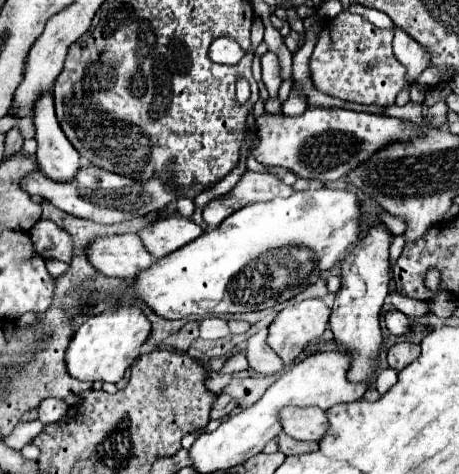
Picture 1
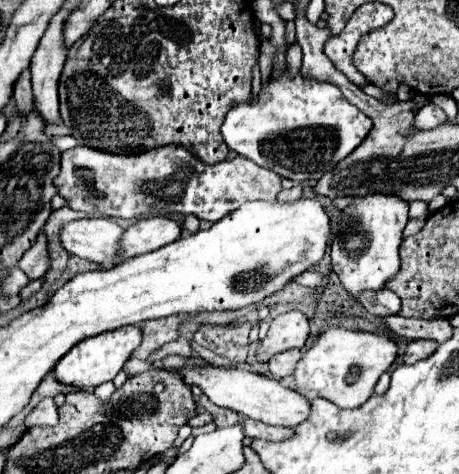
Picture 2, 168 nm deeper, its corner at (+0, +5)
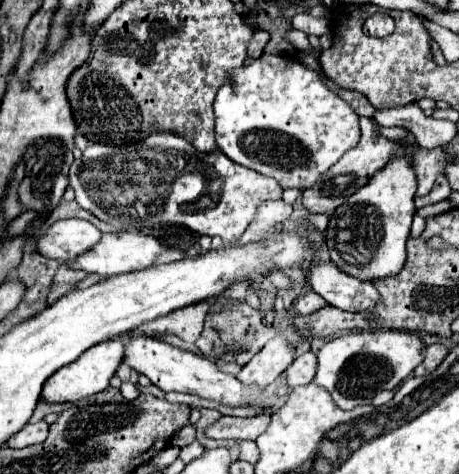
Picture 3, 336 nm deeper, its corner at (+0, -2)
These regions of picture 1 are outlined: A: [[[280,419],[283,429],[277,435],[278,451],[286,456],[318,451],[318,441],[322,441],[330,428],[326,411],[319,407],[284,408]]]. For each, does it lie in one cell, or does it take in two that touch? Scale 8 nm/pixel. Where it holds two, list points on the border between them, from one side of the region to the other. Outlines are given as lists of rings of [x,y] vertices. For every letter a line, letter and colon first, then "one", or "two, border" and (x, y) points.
A: two, border (282, 432), (285, 431), (298, 440), (317, 442)

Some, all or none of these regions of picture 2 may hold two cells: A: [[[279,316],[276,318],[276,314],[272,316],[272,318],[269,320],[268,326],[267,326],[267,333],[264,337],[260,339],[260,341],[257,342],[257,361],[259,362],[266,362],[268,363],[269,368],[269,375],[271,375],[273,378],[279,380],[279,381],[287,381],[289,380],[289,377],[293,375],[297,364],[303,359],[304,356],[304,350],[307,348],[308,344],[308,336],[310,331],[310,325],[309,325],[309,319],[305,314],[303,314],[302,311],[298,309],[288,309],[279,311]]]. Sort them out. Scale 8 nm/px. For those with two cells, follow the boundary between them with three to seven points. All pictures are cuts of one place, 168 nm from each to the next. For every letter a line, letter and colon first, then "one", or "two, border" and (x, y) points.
A: two, border (303, 350), (296, 347), (288, 349), (275, 354), (267, 362)

